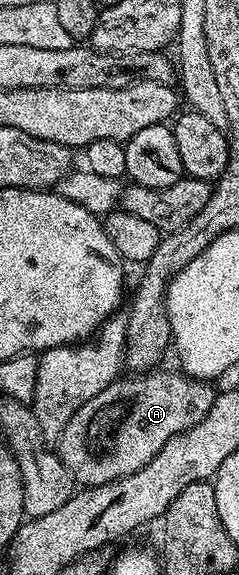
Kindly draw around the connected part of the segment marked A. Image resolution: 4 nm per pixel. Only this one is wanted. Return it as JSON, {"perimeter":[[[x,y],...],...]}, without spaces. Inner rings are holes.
{"perimeter":[[[180,370],[162,371],[125,375],[110,386],[106,386],[102,394],[94,394],[94,398],[90,398],[90,402],[86,402],[86,406],[82,406],[82,410],[78,410],[74,418],[70,418],[66,430],[62,430],[58,441],[58,455],[60,461],[72,471],[73,481],[87,486],[114,482],[115,479],[134,474],[146,466],[168,440],[190,430],[206,417],[207,411],[218,395],[217,389],[212,389],[211,383],[184,375]]]}

